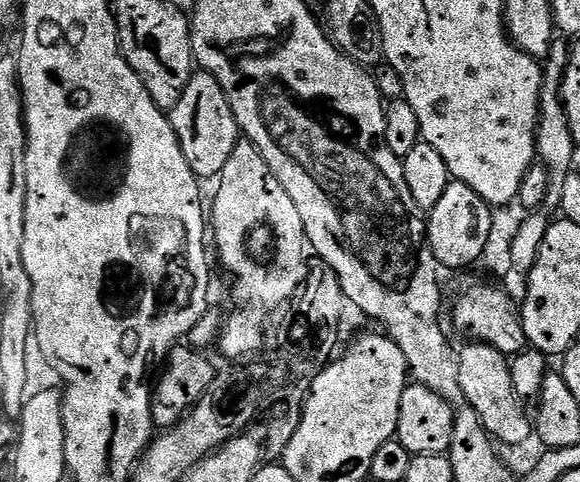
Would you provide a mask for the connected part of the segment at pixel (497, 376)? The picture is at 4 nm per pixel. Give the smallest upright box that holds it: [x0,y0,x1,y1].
[457,343,533,446]

